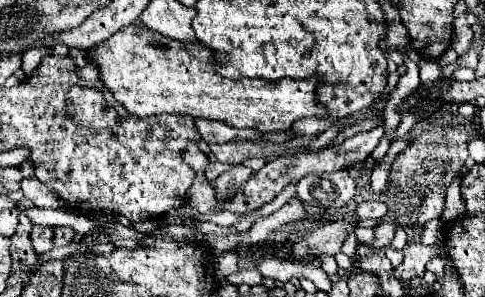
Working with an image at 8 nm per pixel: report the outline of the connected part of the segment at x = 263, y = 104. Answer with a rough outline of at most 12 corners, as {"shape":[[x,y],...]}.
{"shape":[[142,23],[86,59],[132,115],[288,131],[316,79],[226,79]]}

